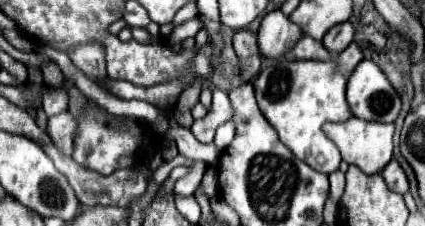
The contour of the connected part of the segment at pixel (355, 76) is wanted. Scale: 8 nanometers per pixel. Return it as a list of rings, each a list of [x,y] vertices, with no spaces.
[[[364,59],[350,75],[346,97],[352,113],[368,121],[394,123],[402,109],[398,91],[392,87],[384,71],[368,59]]]

